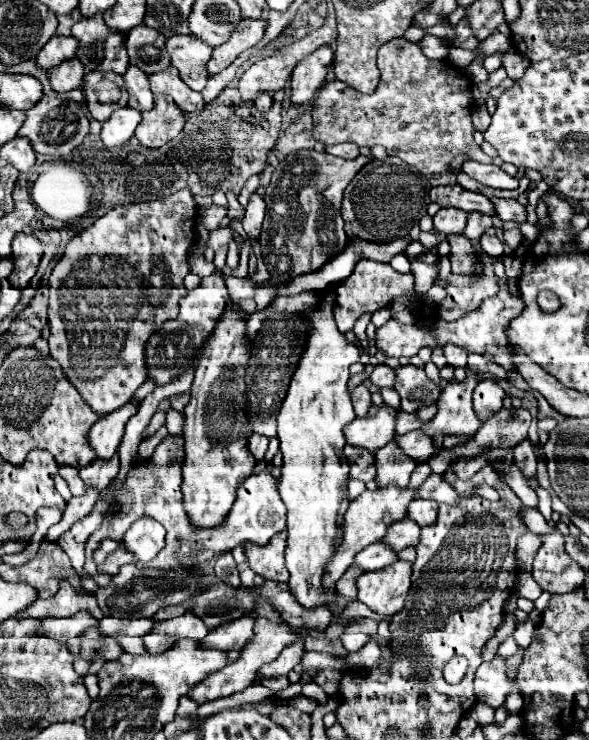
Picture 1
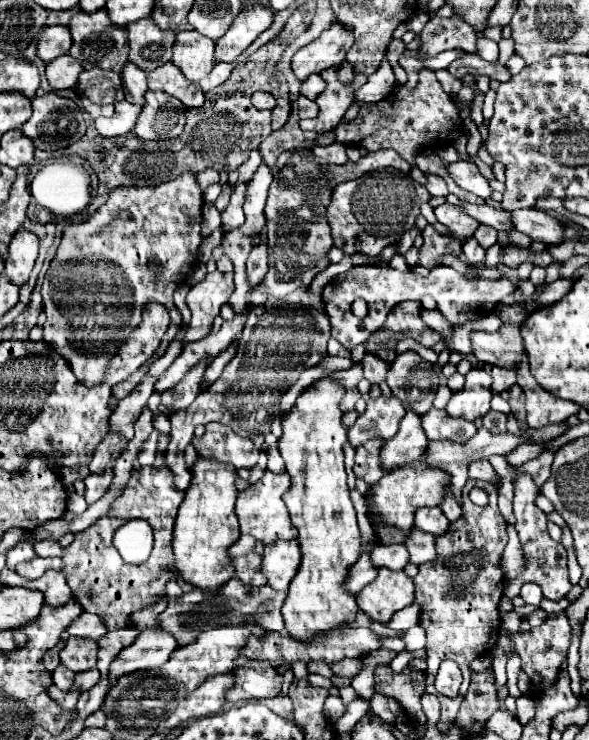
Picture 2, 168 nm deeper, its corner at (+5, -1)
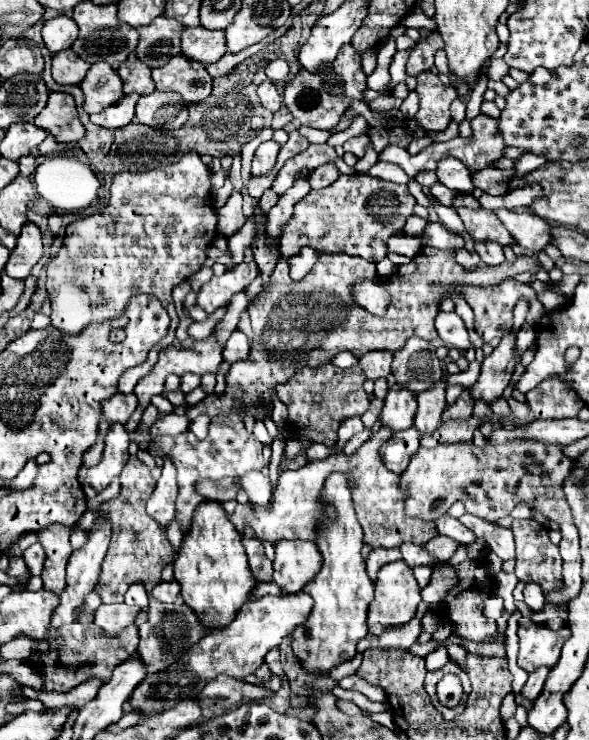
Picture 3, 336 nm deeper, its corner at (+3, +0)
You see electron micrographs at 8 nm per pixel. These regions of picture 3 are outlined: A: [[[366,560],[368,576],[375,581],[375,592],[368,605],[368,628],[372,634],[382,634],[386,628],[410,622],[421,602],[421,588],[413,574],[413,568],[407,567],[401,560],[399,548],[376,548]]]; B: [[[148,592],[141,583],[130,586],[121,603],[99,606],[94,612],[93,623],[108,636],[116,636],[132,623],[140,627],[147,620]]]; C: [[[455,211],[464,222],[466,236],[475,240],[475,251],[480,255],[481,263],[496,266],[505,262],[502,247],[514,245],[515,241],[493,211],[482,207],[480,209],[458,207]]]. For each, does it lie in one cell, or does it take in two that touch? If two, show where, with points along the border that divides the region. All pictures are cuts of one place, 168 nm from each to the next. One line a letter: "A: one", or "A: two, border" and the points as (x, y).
A: two, border (400, 560), (390, 561), (383, 565), (377, 571), (375, 581)
B: two, border (123, 601), (138, 608), (135, 613), (134, 622)
C: two, border (476, 243), (489, 239), (495, 241), (501, 247)

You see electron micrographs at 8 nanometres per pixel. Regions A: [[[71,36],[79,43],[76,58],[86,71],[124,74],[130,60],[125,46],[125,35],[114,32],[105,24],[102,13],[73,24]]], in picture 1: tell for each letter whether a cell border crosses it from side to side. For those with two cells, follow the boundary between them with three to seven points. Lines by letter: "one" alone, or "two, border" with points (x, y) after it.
A: one

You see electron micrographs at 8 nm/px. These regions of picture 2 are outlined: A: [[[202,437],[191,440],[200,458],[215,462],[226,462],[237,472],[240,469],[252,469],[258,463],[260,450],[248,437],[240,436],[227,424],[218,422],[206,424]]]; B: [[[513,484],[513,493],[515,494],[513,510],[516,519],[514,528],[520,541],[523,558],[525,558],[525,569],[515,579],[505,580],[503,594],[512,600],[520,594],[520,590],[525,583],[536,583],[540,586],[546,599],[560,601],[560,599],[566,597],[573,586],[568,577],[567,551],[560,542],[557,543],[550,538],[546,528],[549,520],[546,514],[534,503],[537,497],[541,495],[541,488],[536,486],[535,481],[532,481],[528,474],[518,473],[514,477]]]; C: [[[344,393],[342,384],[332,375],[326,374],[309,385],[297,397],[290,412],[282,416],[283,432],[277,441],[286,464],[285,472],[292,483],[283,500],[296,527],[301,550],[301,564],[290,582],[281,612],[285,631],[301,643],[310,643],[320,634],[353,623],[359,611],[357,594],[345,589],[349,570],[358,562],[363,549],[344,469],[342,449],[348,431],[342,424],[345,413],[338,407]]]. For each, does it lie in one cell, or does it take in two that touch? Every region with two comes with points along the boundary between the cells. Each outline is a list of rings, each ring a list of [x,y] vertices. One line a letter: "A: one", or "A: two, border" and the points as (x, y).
A: one
B: one
C: one

